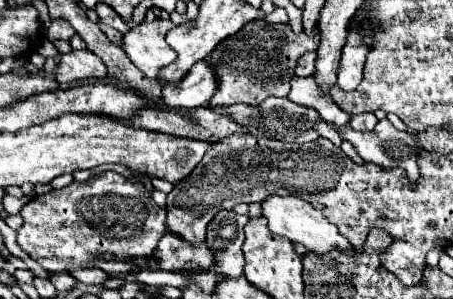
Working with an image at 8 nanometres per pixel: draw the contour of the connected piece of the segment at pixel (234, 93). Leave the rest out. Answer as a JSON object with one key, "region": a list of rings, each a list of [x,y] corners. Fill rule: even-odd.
{"region":[[[264,19],[248,23],[236,37],[228,37],[228,41],[222,41],[216,47],[216,53],[210,53],[210,61],[216,61],[216,75],[220,77],[220,89],[216,91],[216,97],[212,97],[210,105],[234,105],[234,103],[248,103],[248,105],[260,105],[268,97],[286,97],[290,93],[290,79],[294,77],[294,67],[306,51],[316,51],[320,43],[318,33],[308,37],[306,33],[294,35],[290,25],[272,25]]]}

